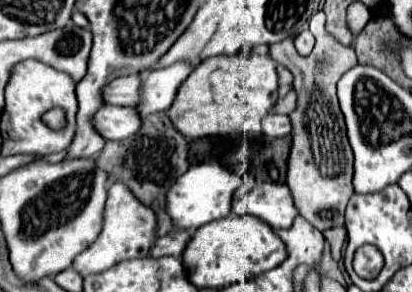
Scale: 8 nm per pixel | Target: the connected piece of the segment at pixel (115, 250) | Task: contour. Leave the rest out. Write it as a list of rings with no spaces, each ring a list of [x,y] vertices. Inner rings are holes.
[[[114,182],[108,190],[108,218],[104,224],[104,230],[100,234],[100,238],[88,246],[84,252],[80,252],[74,262],[72,268],[82,276],[92,276],[92,274],[100,274],[116,264],[120,264],[122,260],[130,260],[130,258],[146,258],[150,256],[150,250],[154,246],[156,240],[156,228],[158,228],[158,218],[154,214],[152,208],[144,206],[144,202],[140,202],[132,190],[128,190],[128,186]]]

